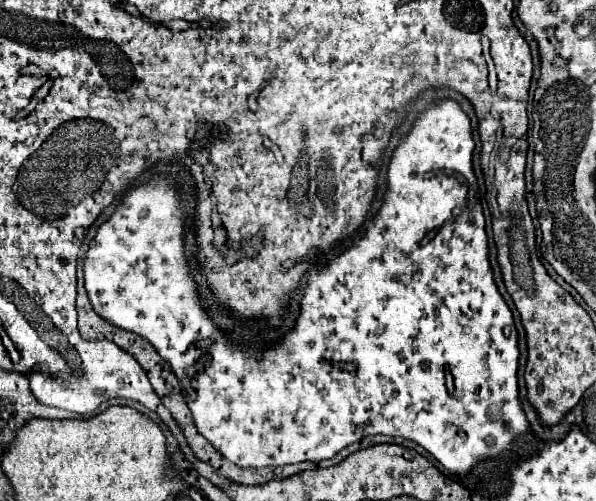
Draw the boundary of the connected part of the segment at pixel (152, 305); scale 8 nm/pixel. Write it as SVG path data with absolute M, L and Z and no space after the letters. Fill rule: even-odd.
M442 98L430 104L424 112L418 114L416 122L412 124L412 130L400 140L396 146L392 160L388 164L388 188L384 194L384 204L378 210L378 214L372 218L370 226L364 230L362 238L354 242L344 252L332 256L324 268L320 268L316 274L310 276L302 290L300 300L300 314L296 318L296 324L292 330L282 334L278 340L264 344L260 336L250 340L234 340L230 334L220 330L216 322L212 322L206 306L202 304L202 298L198 294L198 284L194 282L190 262L186 258L184 248L184 214L180 206L180 184L174 174L152 174L152 178L136 188L132 188L122 202L116 206L112 216L96 230L96 236L86 252L83 262L84 282L86 292L92 308L96 314L100 314L106 322L112 322L118 328L124 328L132 334L138 334L140 338L148 340L156 352L170 364L172 372L178 376L182 388L186 388L184 400L192 412L194 424L198 432L230 462L234 462L240 468L278 468L298 462L320 462L336 456L342 448L348 444L360 441L366 436L384 434L392 438L406 438L422 446L426 452L430 452L448 472L452 472L458 478L466 478L474 466L500 458L502 454L510 454L516 440L526 438L526 434L532 434L532 428L526 420L526 414L522 410L522 402L518 396L518 332L514 326L514 316L498 292L498 286L494 282L494 272L490 266L490 252L488 252L488 236L484 230L484 214L482 206L476 200L476 194L470 189L478 189L477 179L472 167L474 154L474 138L472 138L472 124L466 112L460 108L460 104L452 98ZM446 372L454 378L454 392L448 392L446 388Z

